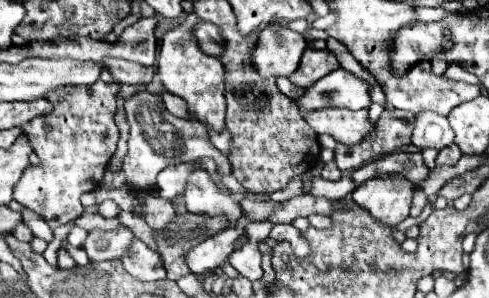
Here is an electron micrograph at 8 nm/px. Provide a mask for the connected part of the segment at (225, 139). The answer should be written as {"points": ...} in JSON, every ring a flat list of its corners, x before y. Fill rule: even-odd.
{"points":[[225,130,225,132,221,132,221,134,213,134,211,132,211,142,223,152,223,154,227,154,229,152,229,144,231,144,231,138,229,138,231,134]]}

